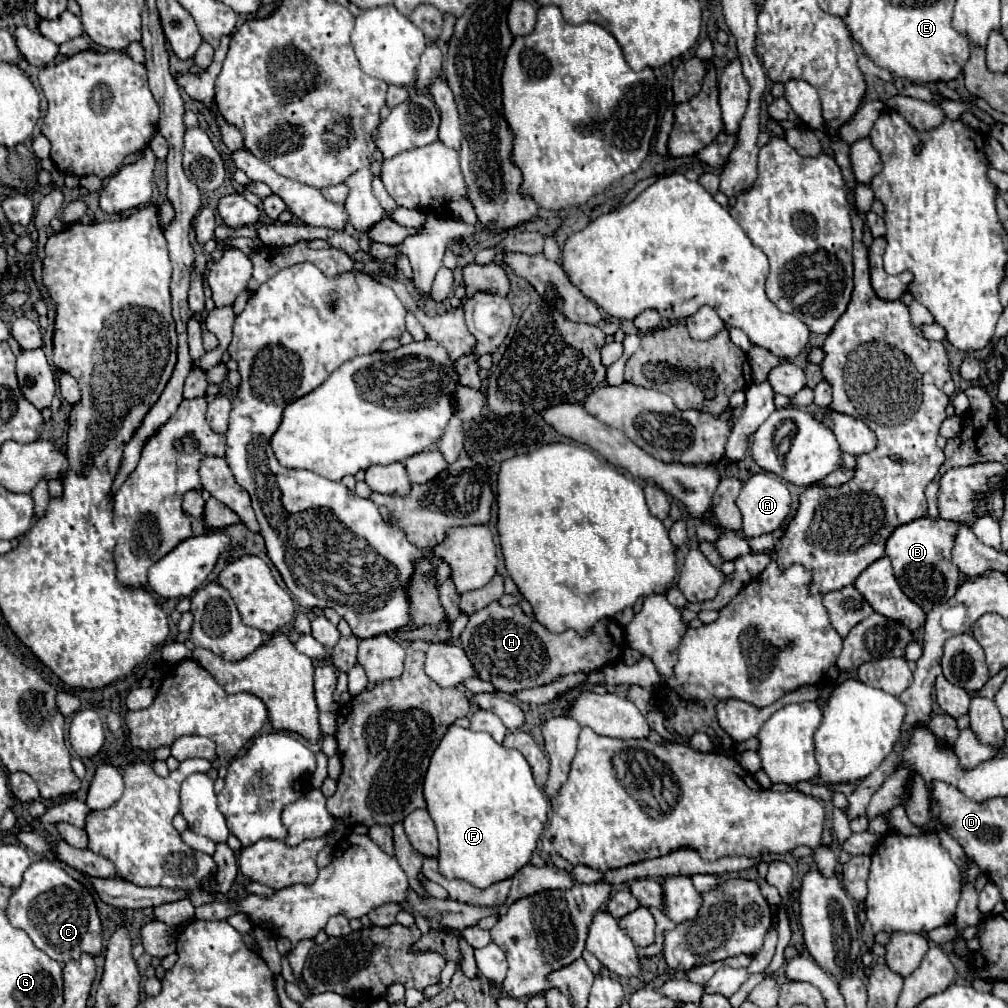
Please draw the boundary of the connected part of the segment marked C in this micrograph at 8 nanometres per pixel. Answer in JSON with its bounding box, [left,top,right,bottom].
[7,860,103,964]

